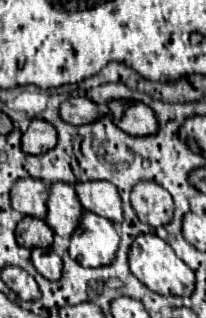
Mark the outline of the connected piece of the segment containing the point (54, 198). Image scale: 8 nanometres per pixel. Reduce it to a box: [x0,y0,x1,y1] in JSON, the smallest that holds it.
[46,185,84,239]

